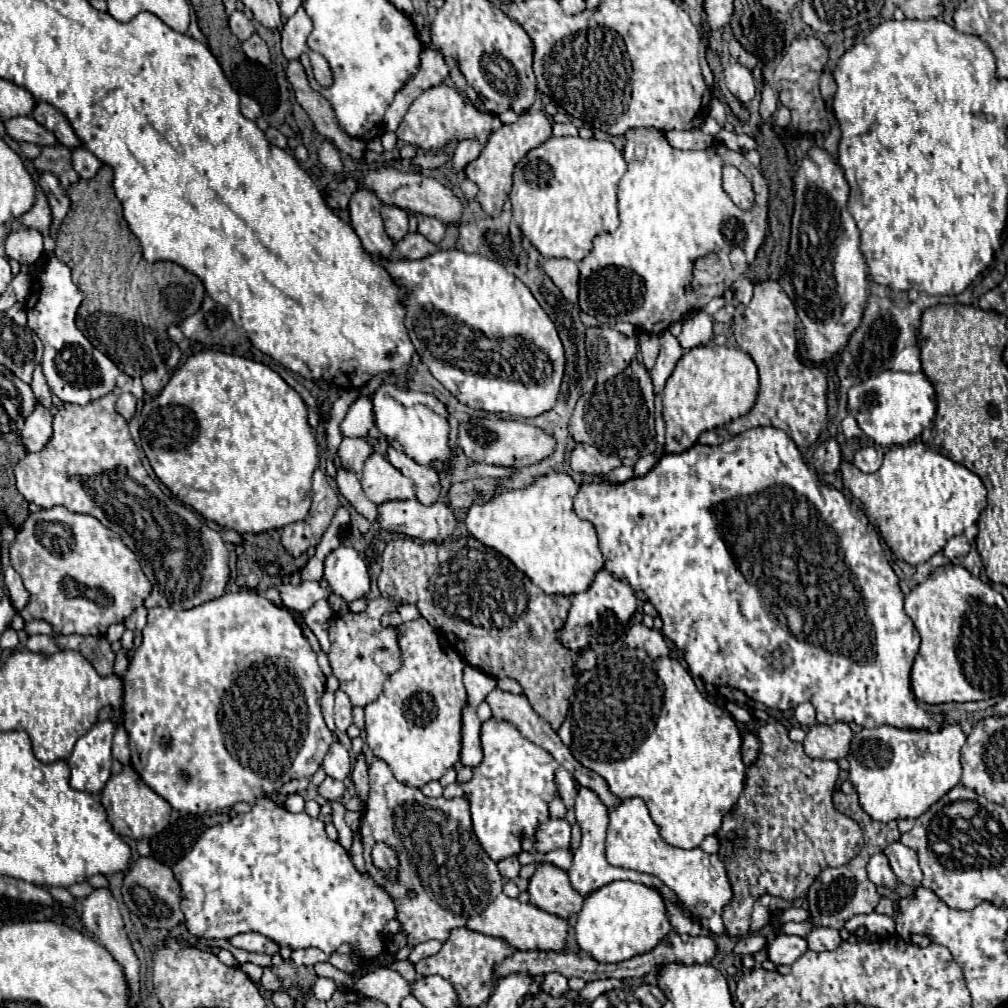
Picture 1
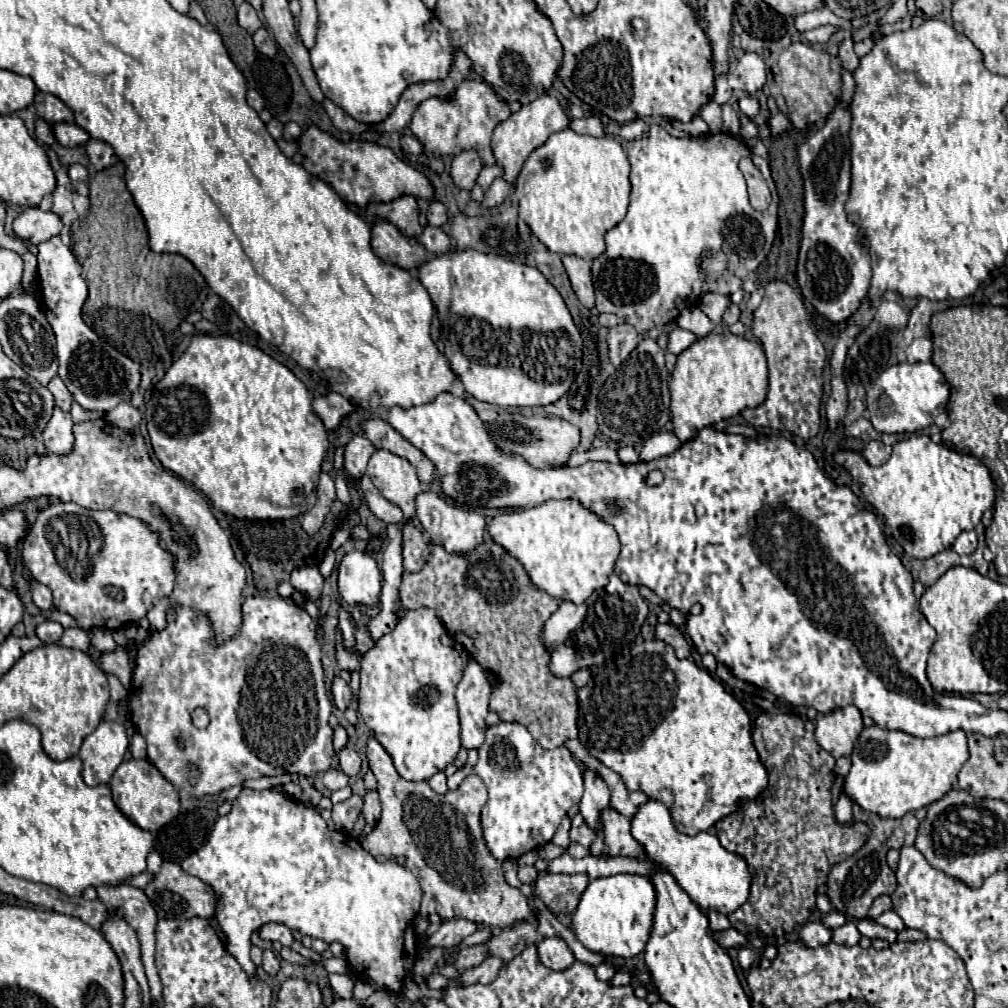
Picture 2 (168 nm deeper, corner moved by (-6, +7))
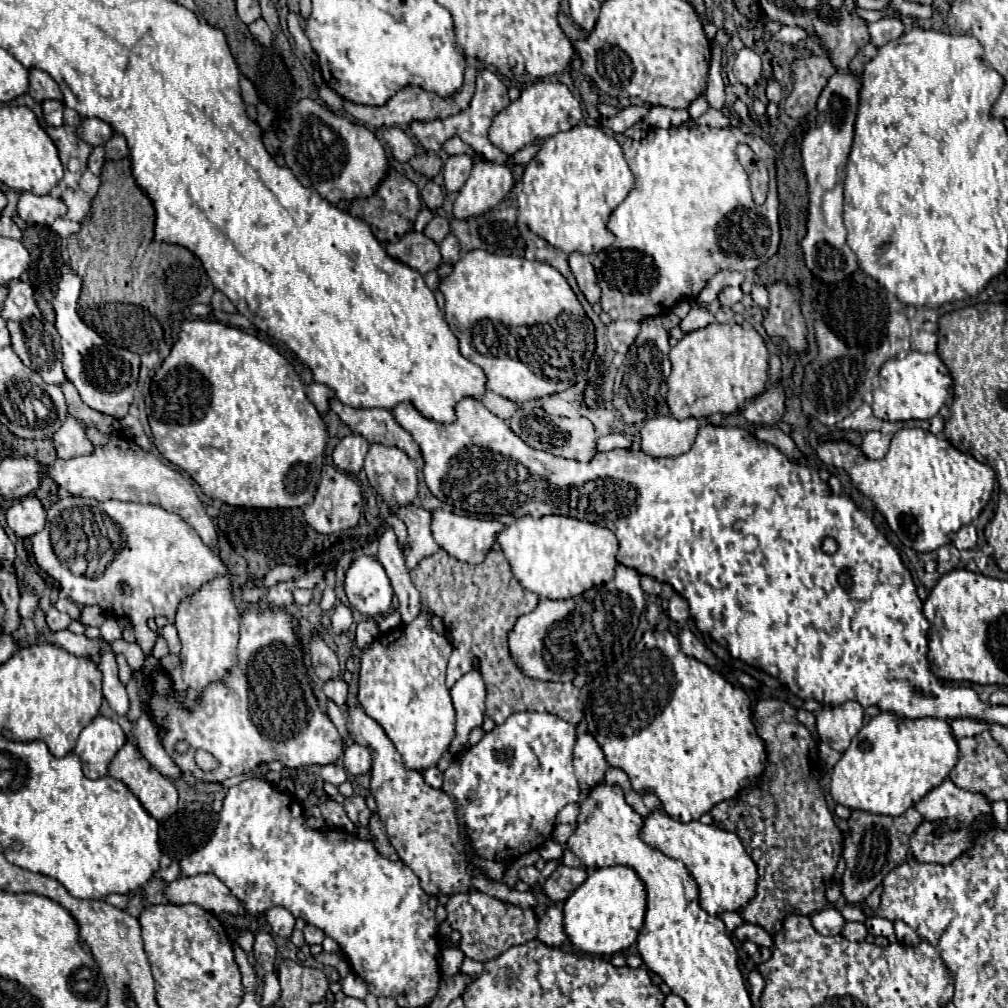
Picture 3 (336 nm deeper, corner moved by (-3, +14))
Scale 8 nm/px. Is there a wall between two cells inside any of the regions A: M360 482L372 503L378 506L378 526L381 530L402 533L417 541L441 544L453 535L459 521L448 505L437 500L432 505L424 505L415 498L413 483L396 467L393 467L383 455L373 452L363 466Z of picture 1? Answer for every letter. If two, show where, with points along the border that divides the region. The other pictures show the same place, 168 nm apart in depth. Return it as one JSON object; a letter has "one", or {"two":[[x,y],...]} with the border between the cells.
{"A":{"two":[[414,498],[388,500],[377,505]]}}

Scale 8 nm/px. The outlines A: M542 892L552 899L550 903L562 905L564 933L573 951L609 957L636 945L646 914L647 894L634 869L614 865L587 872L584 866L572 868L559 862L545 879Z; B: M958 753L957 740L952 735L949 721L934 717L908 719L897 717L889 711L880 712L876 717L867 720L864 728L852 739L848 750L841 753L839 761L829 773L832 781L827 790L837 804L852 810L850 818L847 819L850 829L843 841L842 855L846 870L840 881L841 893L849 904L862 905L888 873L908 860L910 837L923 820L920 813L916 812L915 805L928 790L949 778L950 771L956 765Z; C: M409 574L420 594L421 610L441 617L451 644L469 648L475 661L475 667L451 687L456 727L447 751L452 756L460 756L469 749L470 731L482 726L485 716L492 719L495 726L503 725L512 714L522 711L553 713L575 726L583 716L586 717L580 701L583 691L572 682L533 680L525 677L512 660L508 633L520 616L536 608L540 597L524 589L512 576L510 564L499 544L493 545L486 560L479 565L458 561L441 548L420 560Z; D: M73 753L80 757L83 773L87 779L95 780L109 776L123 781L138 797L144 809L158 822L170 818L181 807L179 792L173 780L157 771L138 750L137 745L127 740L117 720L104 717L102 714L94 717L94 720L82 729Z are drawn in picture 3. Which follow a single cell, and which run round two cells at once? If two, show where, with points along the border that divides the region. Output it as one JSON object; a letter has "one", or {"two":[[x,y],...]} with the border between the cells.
{"A":{"two":[[589,872],[576,888],[562,904]]},"B":{"two":[[914,807],[910,806],[903,813],[895,816],[859,809],[852,810]]},"C":{"two":[[475,665],[483,679],[486,692],[483,711],[485,715]]},"D":{"two":[[127,740],[111,759],[107,767],[109,775]]}}

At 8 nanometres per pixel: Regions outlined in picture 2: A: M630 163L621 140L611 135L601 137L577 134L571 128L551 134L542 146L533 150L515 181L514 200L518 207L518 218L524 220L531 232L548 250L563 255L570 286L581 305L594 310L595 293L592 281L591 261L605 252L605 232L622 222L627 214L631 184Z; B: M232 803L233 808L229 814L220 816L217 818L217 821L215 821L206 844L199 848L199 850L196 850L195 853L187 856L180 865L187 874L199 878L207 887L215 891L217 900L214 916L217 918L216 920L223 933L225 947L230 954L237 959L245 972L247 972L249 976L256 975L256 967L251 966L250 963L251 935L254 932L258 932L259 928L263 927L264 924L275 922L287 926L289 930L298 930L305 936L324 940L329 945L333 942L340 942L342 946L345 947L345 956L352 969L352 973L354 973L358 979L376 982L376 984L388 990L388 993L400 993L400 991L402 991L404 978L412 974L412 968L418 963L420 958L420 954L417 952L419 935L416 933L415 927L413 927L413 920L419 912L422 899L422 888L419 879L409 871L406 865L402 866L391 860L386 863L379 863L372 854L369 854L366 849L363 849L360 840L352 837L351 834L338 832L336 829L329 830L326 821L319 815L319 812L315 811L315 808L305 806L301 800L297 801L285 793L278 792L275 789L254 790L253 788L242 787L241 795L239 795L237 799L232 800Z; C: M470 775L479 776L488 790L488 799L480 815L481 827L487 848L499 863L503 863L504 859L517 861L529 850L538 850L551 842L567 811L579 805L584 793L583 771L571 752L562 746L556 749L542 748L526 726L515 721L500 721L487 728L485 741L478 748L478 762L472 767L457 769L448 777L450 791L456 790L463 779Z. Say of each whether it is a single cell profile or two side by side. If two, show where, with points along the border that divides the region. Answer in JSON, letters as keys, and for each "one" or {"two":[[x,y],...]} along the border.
{"A":{"two":[[563,255],[574,254],[590,261]]},"B":"one","C":"one"}

